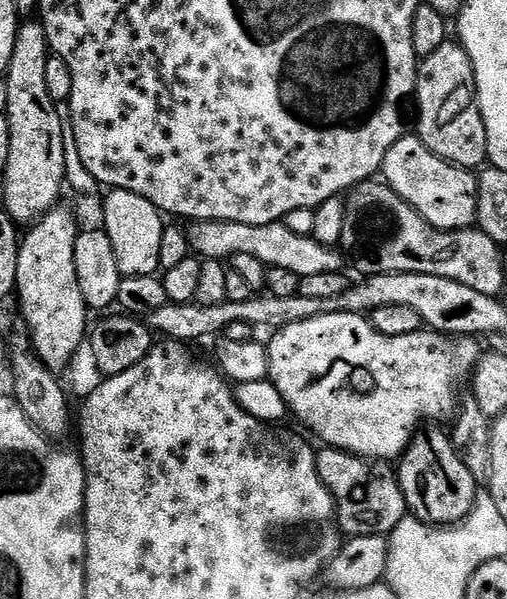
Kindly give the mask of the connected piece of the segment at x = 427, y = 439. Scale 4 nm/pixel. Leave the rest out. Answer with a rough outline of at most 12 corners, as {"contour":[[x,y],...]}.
{"contour":[[441,427],[413,434],[397,465],[408,512],[464,522],[479,481]]}

